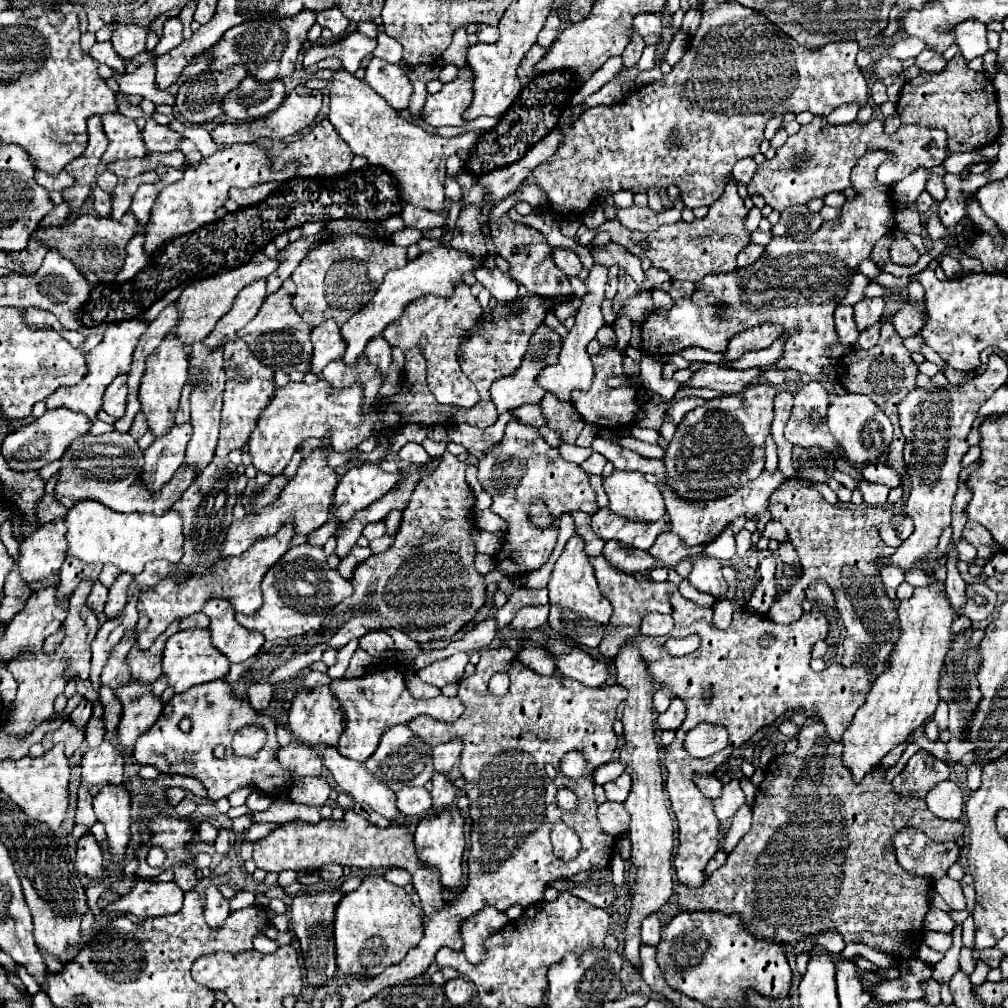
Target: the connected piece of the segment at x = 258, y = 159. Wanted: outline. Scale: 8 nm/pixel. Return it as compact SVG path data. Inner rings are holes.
M233 144L227 150L221 150L213 156L203 158L197 166L185 166L183 170L183 180L169 184L161 190L157 198L157 206L153 206L153 214L149 220L149 226L145 226L145 250L151 254L157 244L163 244L171 238L189 234L191 230L197 230L201 226L207 226L215 222L215 210L221 208L227 202L227 192L231 186L235 188L249 188L261 182L271 182L271 180L289 180L295 176L295 166L287 166L285 170L273 174L271 170L273 160L267 156L265 148L259 144Z

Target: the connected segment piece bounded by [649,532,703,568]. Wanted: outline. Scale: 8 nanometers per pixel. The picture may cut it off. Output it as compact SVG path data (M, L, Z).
M661 532L655 544L649 548L649 554L655 558L655 562L665 568L673 568L683 558L695 556L699 552L703 552L703 546L699 546L697 550L689 550L681 544L681 540L673 532Z

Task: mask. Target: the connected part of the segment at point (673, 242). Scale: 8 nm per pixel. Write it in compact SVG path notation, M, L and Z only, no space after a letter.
M713 202L709 214L693 224L677 222L671 226L661 226L655 232L627 230L617 220L607 220L595 232L609 232L611 240L639 258L649 258L655 268L669 272L671 280L701 282L707 274L733 272L737 268L737 254L749 244L749 230L743 226L747 210L743 202Z

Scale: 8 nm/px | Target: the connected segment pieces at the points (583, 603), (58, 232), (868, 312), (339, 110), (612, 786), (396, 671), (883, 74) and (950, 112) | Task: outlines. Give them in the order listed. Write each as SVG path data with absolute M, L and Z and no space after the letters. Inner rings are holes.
M573 534L565 544L563 554L555 562L555 570L549 580L549 628L553 634L561 636L563 640L573 640L575 644L585 644L597 648L601 642L601 634L611 618L611 602L599 592L599 584L595 578L595 570L591 558L585 552L583 538Z
M83 214L65 226L49 226L49 228L35 230L29 238L27 248L21 252L11 252L7 254L7 258L11 258L17 266L21 266L23 274L27 276L39 270L41 260L47 250L57 248L61 256L71 260L77 266L77 270L85 274L89 284L113 282L125 260L125 246L135 234L137 234L137 222L133 222L131 214L125 214L119 222L113 218L99 218L99 216Z
M865 298L855 304L855 320L857 328L865 330L867 326L879 322L885 310L885 298Z
M339 70L333 72L331 80L331 112L329 120L339 132L339 136L349 144L355 156L365 156L371 166L381 166L385 172L391 174L393 182L397 184L401 204L411 204L419 208L427 208L433 212L441 212L445 208L445 192L443 180L446 177L445 162L451 154L459 150L471 152L479 138L485 134L479 132L465 132L453 138L445 136L431 136L423 128L403 120L385 98L381 98L365 80Z
M623 772L619 778L615 778L613 782L605 784L605 796L607 800L613 800L613 802L625 802L629 790L631 790L631 778L627 772Z
M397 664L389 668L373 668L373 672L367 672L359 678L345 678L345 676L335 678L329 684L329 690L337 698L341 712L345 716L345 730L339 738L337 750L343 756L353 758L357 762L363 762L365 758L369 758L369 754L373 754L373 750L377 748L377 742L383 736L383 732L393 726L407 724L411 718L419 714L427 714L437 720L453 722L461 716L461 710L463 710L457 698L447 698L443 694L431 700L413 698L405 686L405 674L401 672Z
M879 58L875 62L875 76L879 80L891 76L891 74L899 74L903 70L903 62L895 60L895 58Z
M957 54L947 62L945 70L939 74L921 72L917 78L905 82L897 114L901 124L917 124L925 128L941 128L947 132L947 150L955 152L973 152L975 148L987 146L997 140L1001 134L999 114L997 114L997 94L987 72L973 72L965 58Z

